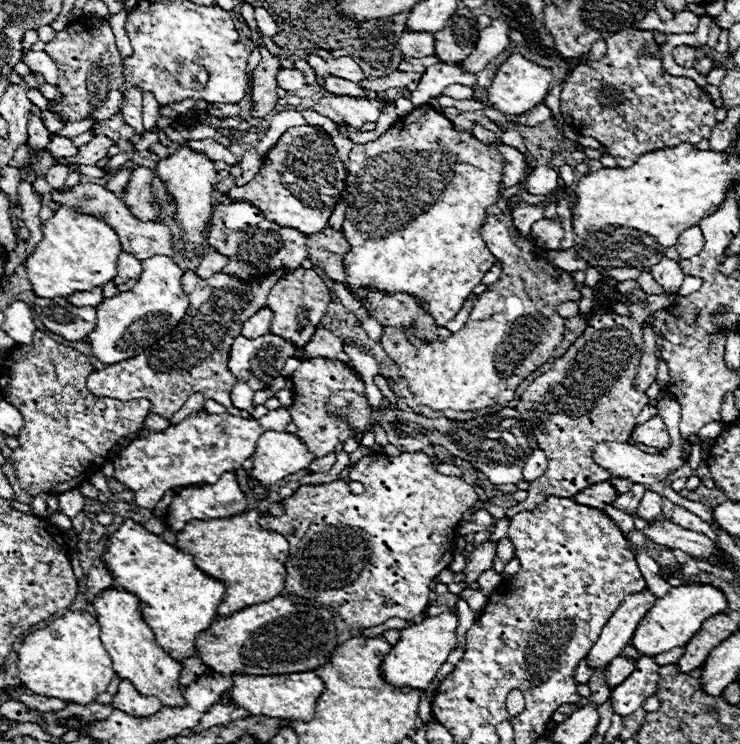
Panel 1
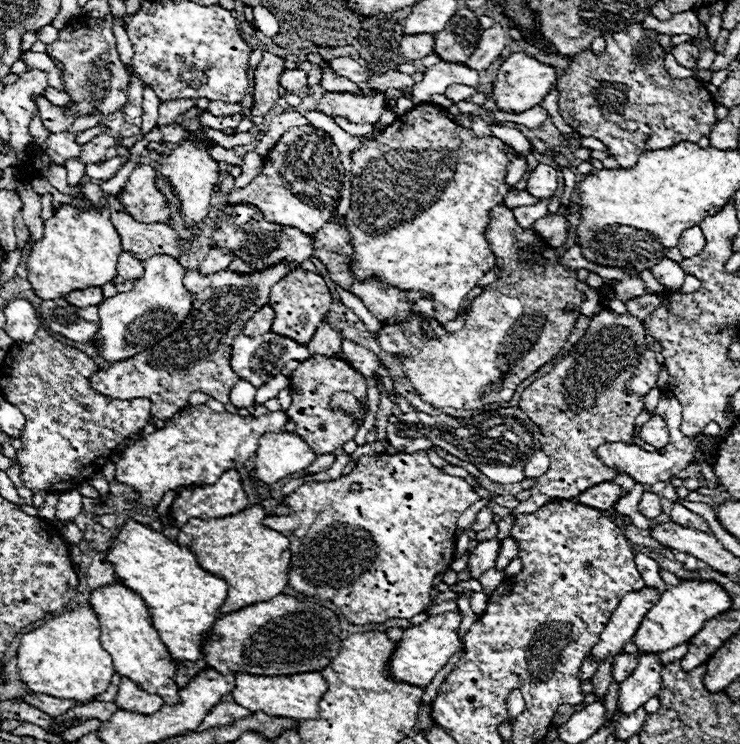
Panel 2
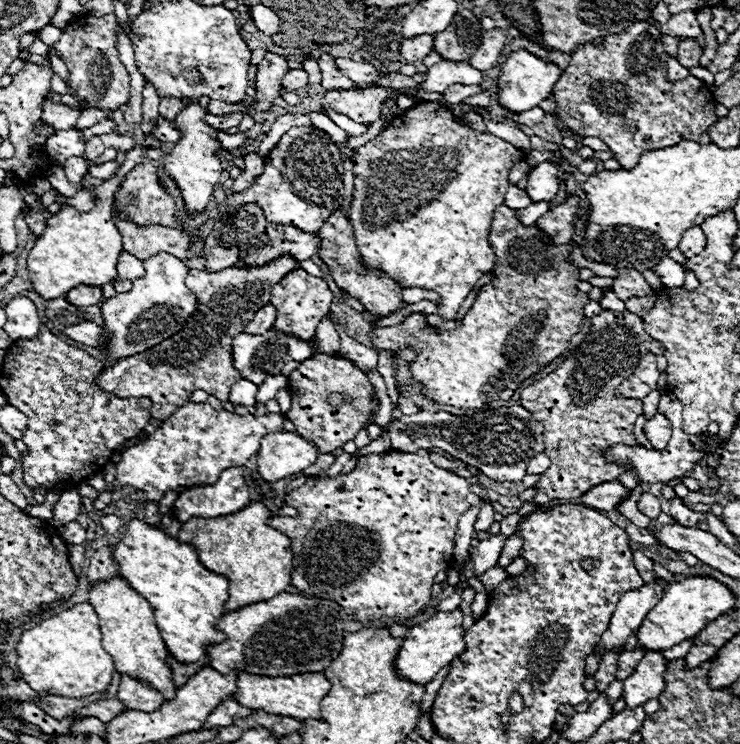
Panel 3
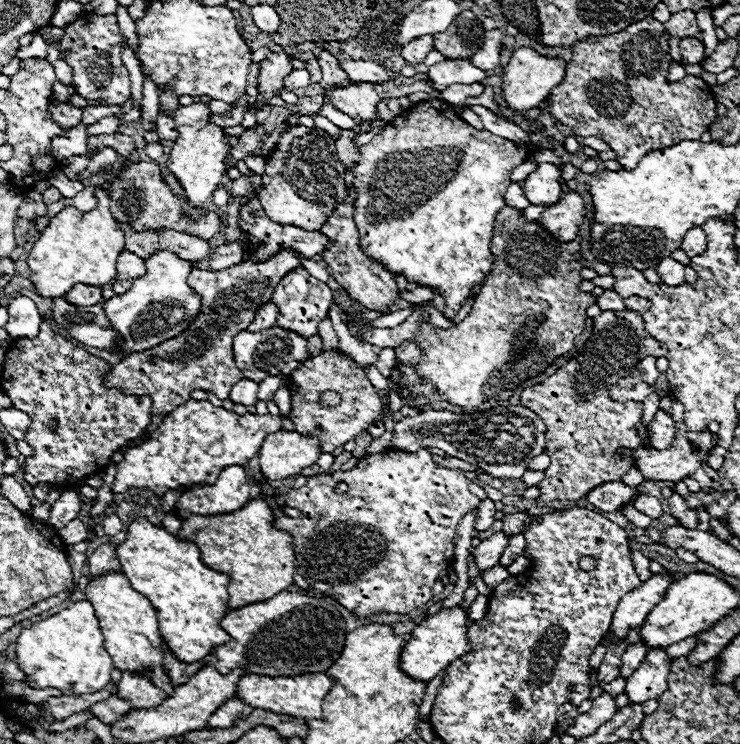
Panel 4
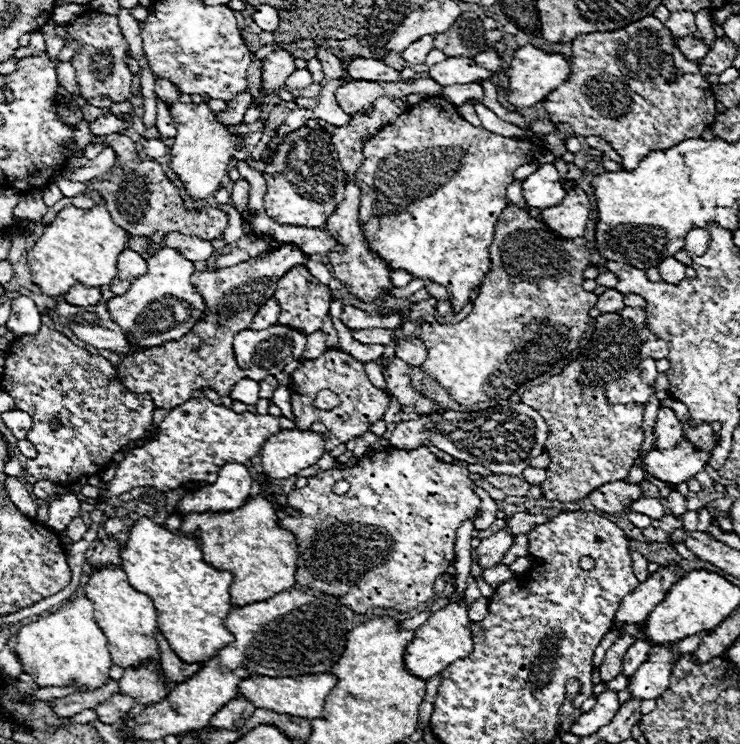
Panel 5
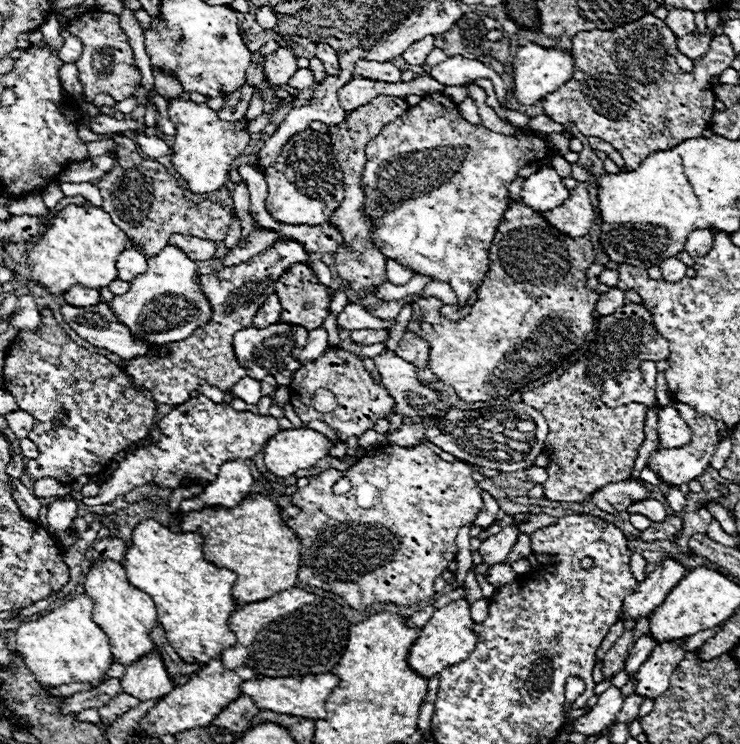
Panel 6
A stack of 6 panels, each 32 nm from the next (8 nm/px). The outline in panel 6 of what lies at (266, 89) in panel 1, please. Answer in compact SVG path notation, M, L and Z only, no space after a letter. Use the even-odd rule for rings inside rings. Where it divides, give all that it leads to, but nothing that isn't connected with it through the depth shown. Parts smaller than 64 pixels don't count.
M278 48L276 52L268 54L266 56L266 62L264 62L264 74L268 78L268 82L272 86L280 86L280 84L286 84L298 70L298 64L296 64L296 54L294 50L290 48Z

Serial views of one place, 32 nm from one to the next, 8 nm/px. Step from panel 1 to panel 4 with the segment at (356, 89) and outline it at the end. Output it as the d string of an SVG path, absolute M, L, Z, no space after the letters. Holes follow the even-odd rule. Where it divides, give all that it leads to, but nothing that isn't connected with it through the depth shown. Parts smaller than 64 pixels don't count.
M320 50L318 54L318 62L320 62L320 68L322 68L322 82L320 86L348 86L352 84L352 80L348 80L346 72L340 68L338 64L338 58L334 58L328 50Z

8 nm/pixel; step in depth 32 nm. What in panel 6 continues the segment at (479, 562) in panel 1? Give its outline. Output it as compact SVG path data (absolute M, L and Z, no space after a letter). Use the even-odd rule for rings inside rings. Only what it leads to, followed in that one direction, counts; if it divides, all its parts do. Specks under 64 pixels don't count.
M516 524L506 526L502 532L498 532L498 534L490 536L490 538L482 540L478 552L482 554L484 562L490 564L490 566L492 566L492 564L498 564L498 562L504 562L504 560L508 558L508 554L512 552L514 544L518 542L518 536L520 536L520 534L522 534L522 532L518 530Z

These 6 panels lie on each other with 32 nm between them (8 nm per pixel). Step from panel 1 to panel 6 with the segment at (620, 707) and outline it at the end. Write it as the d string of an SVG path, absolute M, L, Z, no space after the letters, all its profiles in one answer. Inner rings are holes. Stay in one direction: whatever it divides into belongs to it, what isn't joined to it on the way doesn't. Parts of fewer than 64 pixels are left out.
M686 638L682 640L672 640L672 642L662 642L658 644L652 654L648 656L648 660L640 666L638 670L638 686L636 686L636 694L640 696L648 696L648 698L656 698L660 694L664 694L668 690L668 680L672 676L672 672L678 668L680 660L684 660L684 650L682 644L686 642Z

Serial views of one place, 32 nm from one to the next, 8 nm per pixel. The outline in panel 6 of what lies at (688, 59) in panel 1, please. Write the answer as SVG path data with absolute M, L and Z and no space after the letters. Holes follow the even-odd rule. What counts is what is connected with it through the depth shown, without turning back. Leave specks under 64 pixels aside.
M686 36L678 40L678 50L680 54L688 56L690 60L696 60L700 56L704 56L704 52L708 52L712 38L704 38L704 36Z

